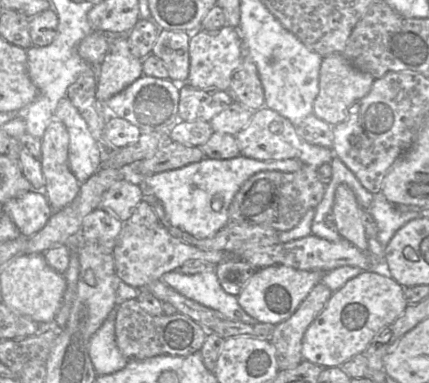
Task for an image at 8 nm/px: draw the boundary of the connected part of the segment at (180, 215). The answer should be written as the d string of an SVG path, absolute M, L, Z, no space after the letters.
M239 155L230 159L204 158L198 162L190 163L177 169L167 170L146 176L130 176L124 179L135 179L136 183L140 185L142 189L143 197L144 189L147 187L162 203L166 217L173 227L179 228L196 239L207 239L214 236L229 223L229 206L242 184L252 175L261 171L294 173L300 169L301 165L302 163L298 159L288 158L282 160L261 161Z

